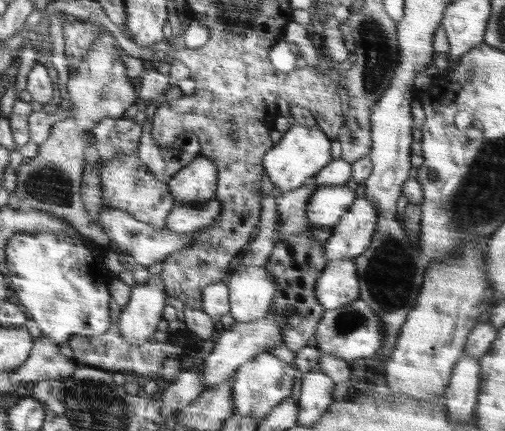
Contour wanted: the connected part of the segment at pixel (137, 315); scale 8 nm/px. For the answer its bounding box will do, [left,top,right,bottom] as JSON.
[118,275,168,344]

